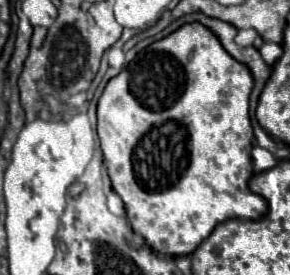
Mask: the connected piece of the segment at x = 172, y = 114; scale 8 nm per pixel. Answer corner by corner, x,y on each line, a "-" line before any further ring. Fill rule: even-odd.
198,21
186,23
186,25
178,27
174,33
170,33
168,37
154,41
150,47
146,47
142,53
138,53
136,59
130,61
124,71
120,71
116,77
112,77
108,81
104,93
100,95
100,101
98,101
98,137
100,137
102,151
104,151
106,171
112,181
112,189
124,201
132,229
144,237
144,241
152,247
152,251
156,251
160,255
168,255
168,257
192,255
194,249
212,233
212,229
218,223
226,221
226,219
260,219
268,211
266,199
252,193
248,187
248,179
254,173
252,155
250,155
254,133
252,133
252,123
250,123
250,115
248,115
248,97
250,97
252,87
254,87
254,77
252,77
250,69
244,63
236,61
220,45
218,37

